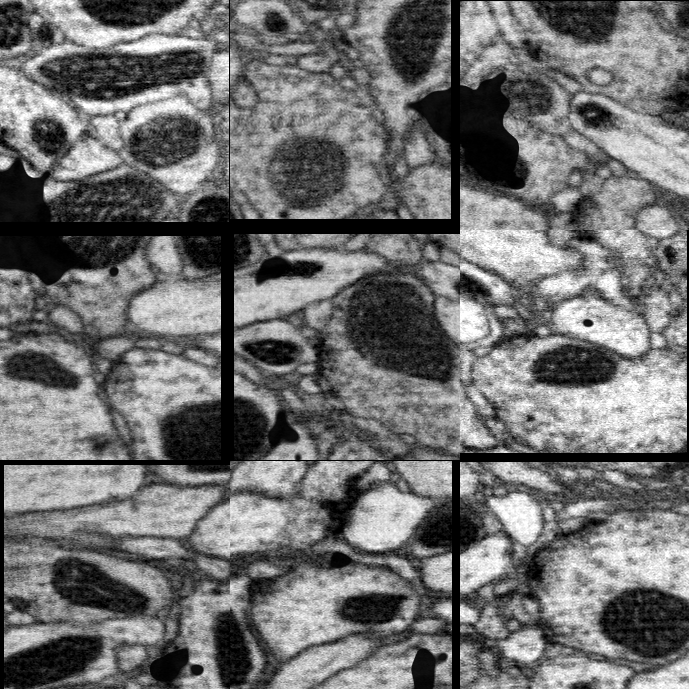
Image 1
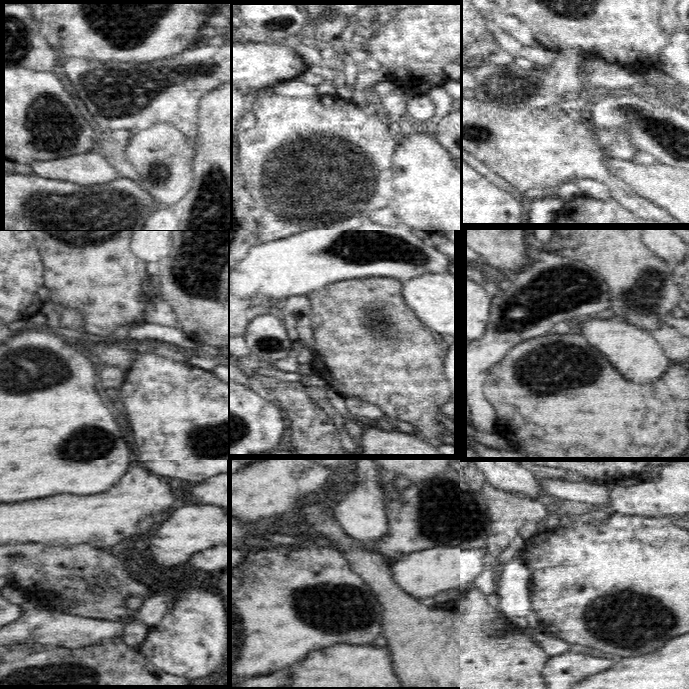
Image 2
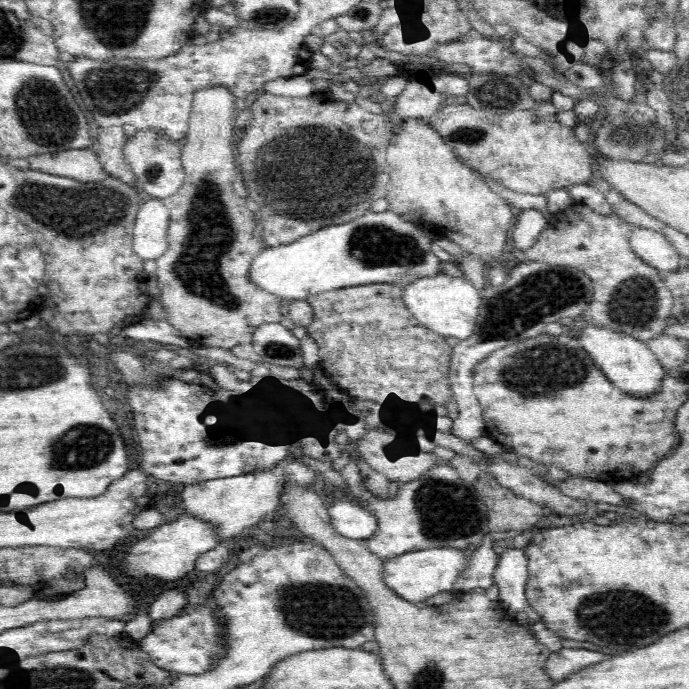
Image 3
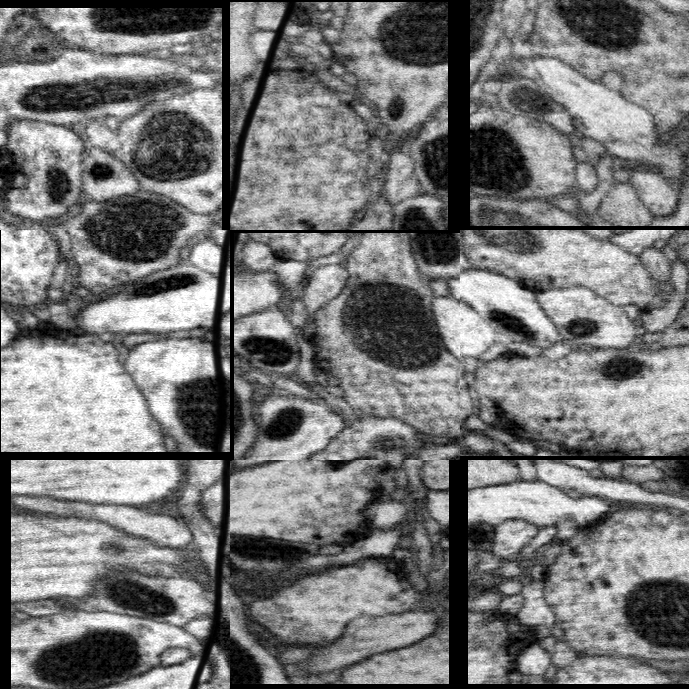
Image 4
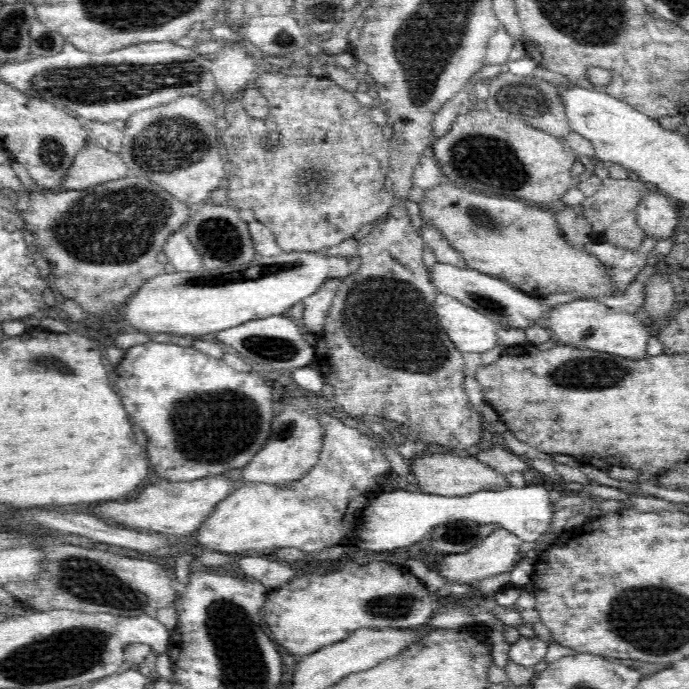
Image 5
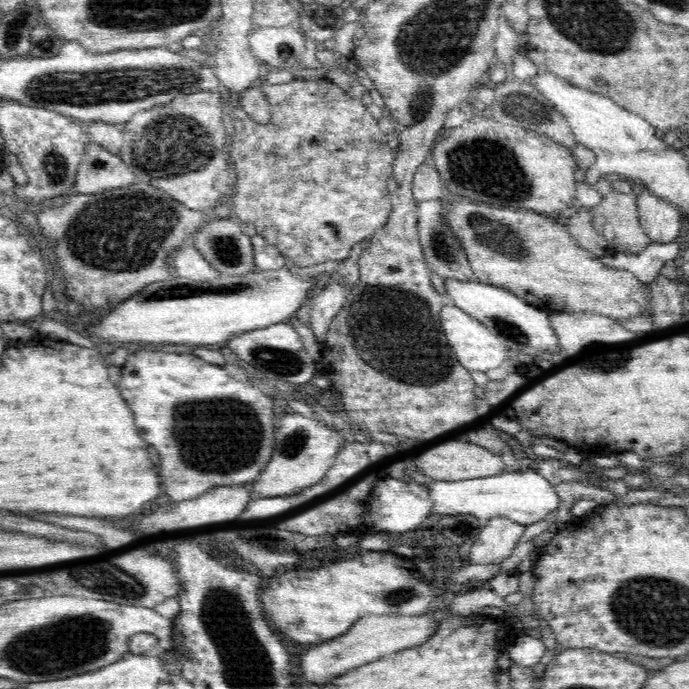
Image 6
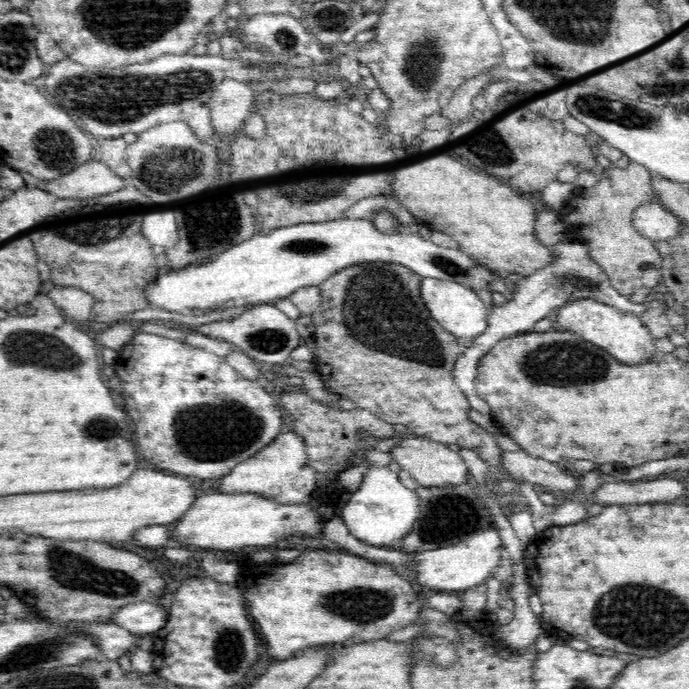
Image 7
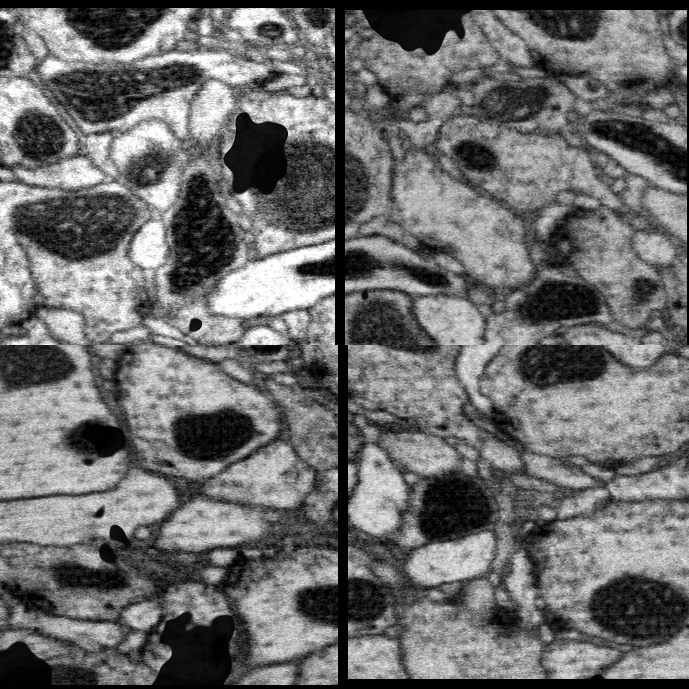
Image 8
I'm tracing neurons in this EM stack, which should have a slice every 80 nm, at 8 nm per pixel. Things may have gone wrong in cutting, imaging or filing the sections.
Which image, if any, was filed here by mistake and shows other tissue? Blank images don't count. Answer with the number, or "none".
none

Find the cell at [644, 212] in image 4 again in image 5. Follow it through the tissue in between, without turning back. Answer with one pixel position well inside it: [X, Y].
[612, 211]

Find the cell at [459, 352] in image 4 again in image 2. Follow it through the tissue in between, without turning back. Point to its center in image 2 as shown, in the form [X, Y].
[445, 303]

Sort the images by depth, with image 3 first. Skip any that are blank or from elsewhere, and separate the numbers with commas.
3, 2, 8, 7, 1, 5, 6, 4

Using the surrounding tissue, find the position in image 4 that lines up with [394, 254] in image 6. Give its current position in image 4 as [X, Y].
[385, 247]

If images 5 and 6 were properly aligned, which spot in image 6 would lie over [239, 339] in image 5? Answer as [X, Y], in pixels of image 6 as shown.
[243, 349]

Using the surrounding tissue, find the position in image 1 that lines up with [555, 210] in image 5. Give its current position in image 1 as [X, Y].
[556, 210]

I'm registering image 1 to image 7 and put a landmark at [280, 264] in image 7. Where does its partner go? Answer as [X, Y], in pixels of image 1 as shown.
[289, 283]

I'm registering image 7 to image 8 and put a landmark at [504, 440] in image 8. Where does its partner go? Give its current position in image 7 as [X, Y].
[499, 443]

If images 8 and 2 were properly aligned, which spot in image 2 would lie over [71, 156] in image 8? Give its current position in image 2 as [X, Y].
[86, 152]

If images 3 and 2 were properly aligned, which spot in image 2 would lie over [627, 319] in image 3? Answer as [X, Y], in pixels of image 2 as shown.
[635, 316]

